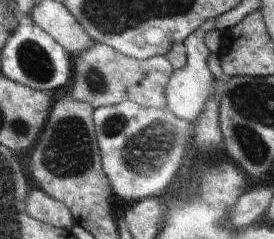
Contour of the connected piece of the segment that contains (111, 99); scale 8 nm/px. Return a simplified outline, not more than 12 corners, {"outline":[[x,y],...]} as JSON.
{"outline":[[93,41],[72,57],[75,100],[167,107],[166,56],[128,57]]}

